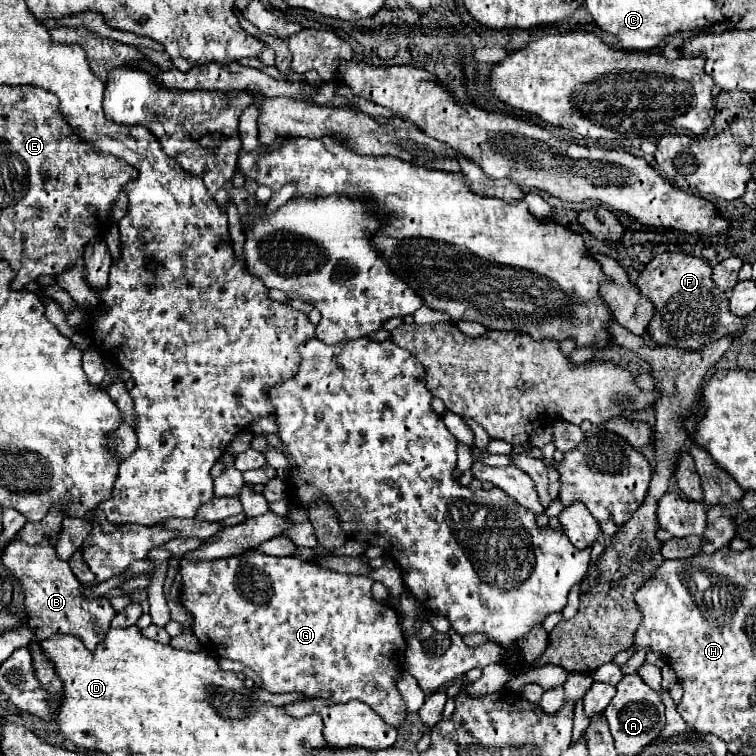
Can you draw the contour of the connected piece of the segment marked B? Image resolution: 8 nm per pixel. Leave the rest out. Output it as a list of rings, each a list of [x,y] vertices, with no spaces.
[[[12,540],[6,548],[4,548],[4,556],[2,556],[4,566],[18,576],[20,584],[24,586],[24,594],[26,594],[26,614],[28,620],[26,624],[30,628],[36,630],[34,640],[30,642],[30,652],[34,658],[34,666],[36,666],[36,676],[40,678],[42,686],[48,690],[48,694],[58,700],[60,698],[60,690],[62,690],[62,680],[56,674],[52,662],[48,658],[44,658],[44,650],[40,648],[40,642],[50,638],[52,634],[70,634],[76,636],[84,642],[84,646],[88,650],[94,650],[96,644],[100,644],[104,640],[104,636],[108,634],[110,628],[110,620],[114,618],[114,608],[110,606],[108,600],[88,600],[82,592],[82,584],[78,582],[78,578],[74,576],[72,568],[68,566],[68,562],[56,558],[54,548],[50,546],[50,542],[42,542],[36,546],[28,546],[26,542],[20,540]]]

